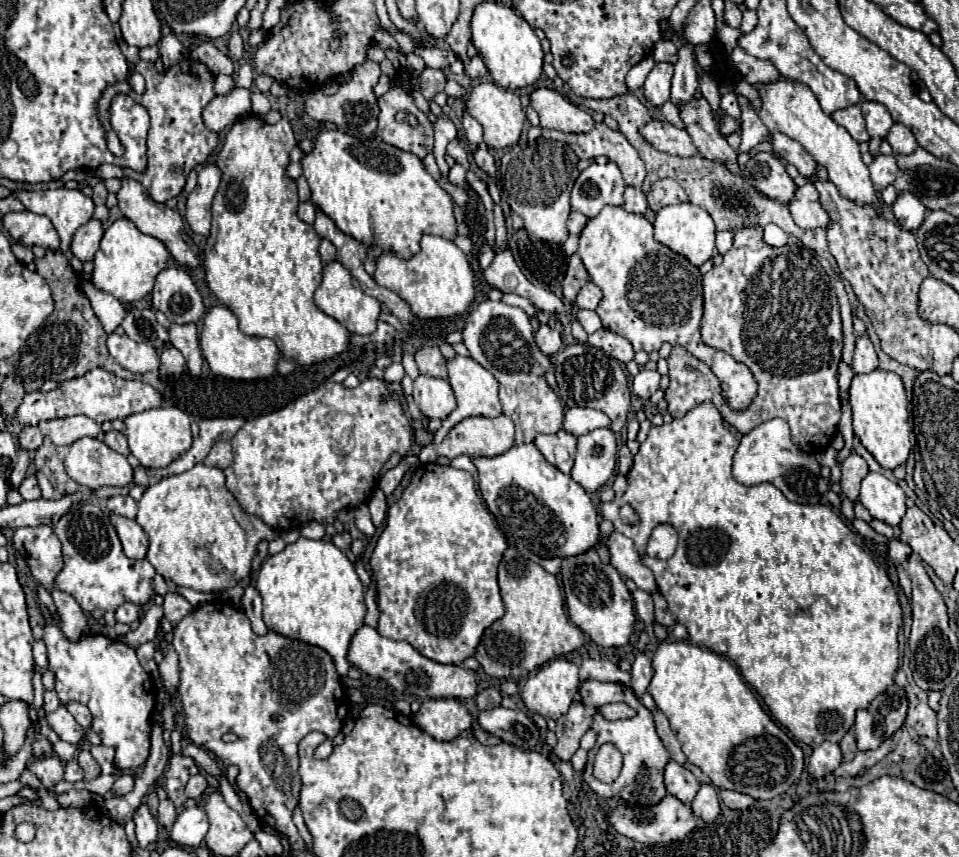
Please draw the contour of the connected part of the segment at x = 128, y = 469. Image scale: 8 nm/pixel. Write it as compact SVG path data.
M80 438L70 446L64 460L68 476L84 488L122 488L132 482L132 466L126 456L108 448L98 438Z

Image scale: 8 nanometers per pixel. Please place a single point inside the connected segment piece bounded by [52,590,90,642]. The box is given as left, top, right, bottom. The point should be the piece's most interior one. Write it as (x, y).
(73, 622)

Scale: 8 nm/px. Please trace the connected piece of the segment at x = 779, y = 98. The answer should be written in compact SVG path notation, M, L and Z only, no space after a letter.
M780 78L776 86L764 86L764 90L758 92L762 96L760 118L770 132L782 132L800 142L820 166L828 168L828 180L832 180L838 186L840 194L844 194L848 200L876 206L878 194L870 180L868 166L862 162L858 144L852 142L852 136L842 126L838 126L828 114L822 112L816 96L812 90L808 90L808 86Z

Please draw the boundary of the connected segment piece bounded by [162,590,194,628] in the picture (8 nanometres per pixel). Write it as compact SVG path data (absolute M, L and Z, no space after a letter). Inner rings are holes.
M170 590L170 592L164 596L162 608L164 608L164 618L166 618L174 628L178 626L178 622L180 622L186 614L190 614L190 612L194 610L194 606L192 606L184 596L180 596L176 590Z

